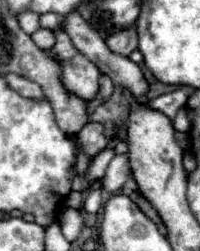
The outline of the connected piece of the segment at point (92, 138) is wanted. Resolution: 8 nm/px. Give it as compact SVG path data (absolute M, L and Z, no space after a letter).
M96 121L86 123L82 127L82 131L76 135L76 141L82 145L82 149L84 149L84 153L86 153L88 159L94 159L110 143L108 135L104 133L104 125L102 123L96 123Z

